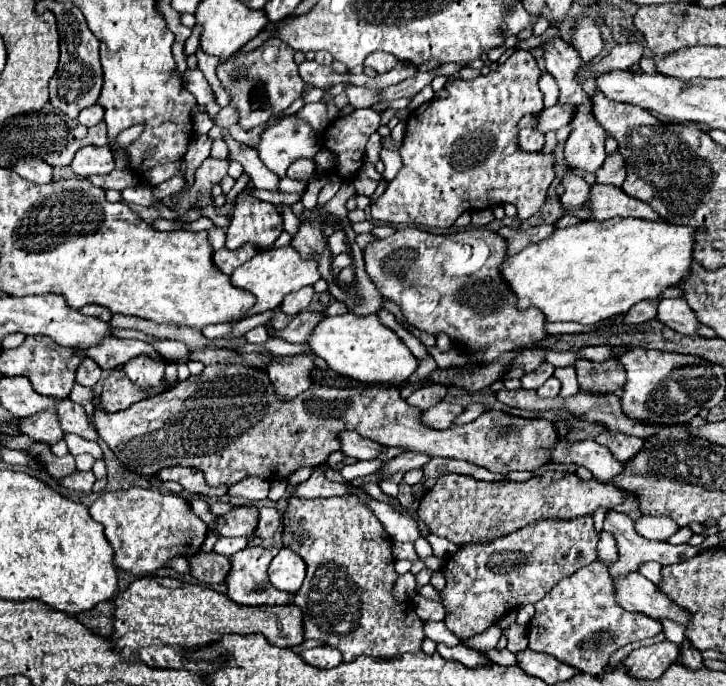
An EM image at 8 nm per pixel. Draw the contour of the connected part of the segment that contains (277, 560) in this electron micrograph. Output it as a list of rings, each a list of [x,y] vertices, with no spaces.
[[[282,548],[272,560],[272,564],[268,568],[268,576],[270,576],[270,582],[278,590],[294,594],[294,592],[298,592],[298,588],[304,582],[306,564],[294,550]]]

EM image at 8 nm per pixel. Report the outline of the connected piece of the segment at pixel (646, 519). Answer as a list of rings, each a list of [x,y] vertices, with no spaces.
[[[642,516],[636,520],[636,532],[648,540],[660,540],[666,542],[672,534],[678,532],[678,526],[672,520],[666,518],[654,518],[654,516]]]

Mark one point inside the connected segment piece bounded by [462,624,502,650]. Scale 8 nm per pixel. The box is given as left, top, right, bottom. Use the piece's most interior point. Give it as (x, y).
(489, 638)

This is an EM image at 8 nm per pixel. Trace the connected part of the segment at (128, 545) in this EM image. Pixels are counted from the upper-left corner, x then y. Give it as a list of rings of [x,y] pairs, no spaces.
[[[128,488],[128,490],[118,490],[118,492],[104,492],[90,506],[90,516],[104,526],[106,540],[110,542],[114,550],[114,560],[112,560],[114,566],[126,572],[132,572],[136,576],[162,570],[168,566],[170,560],[178,556],[194,556],[208,534],[208,526],[192,512],[192,506],[186,498],[178,494],[162,494],[152,488]]]

